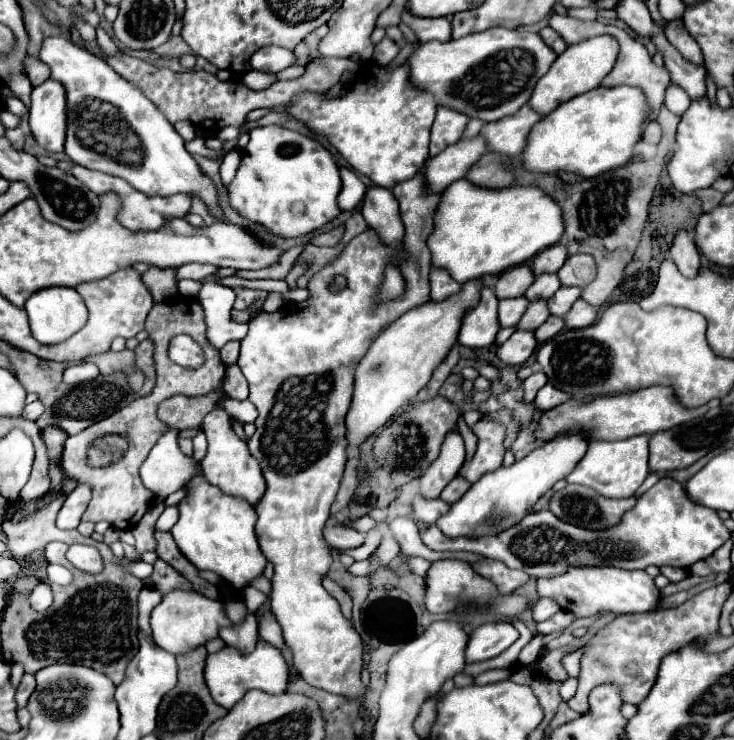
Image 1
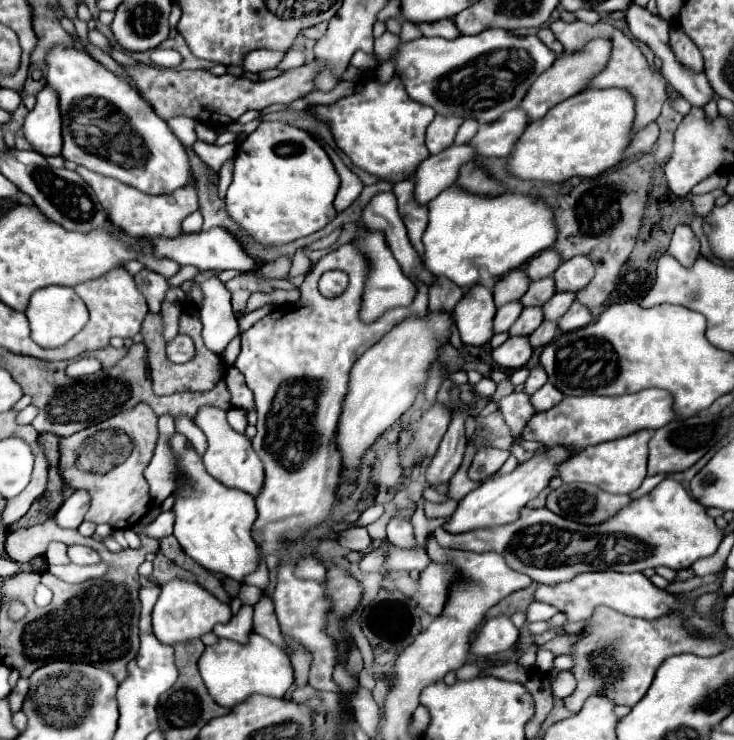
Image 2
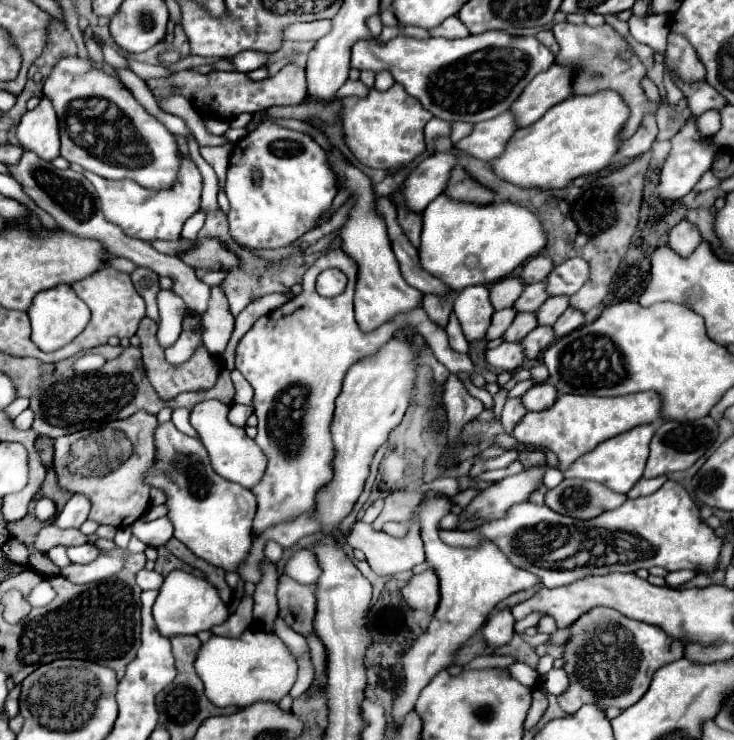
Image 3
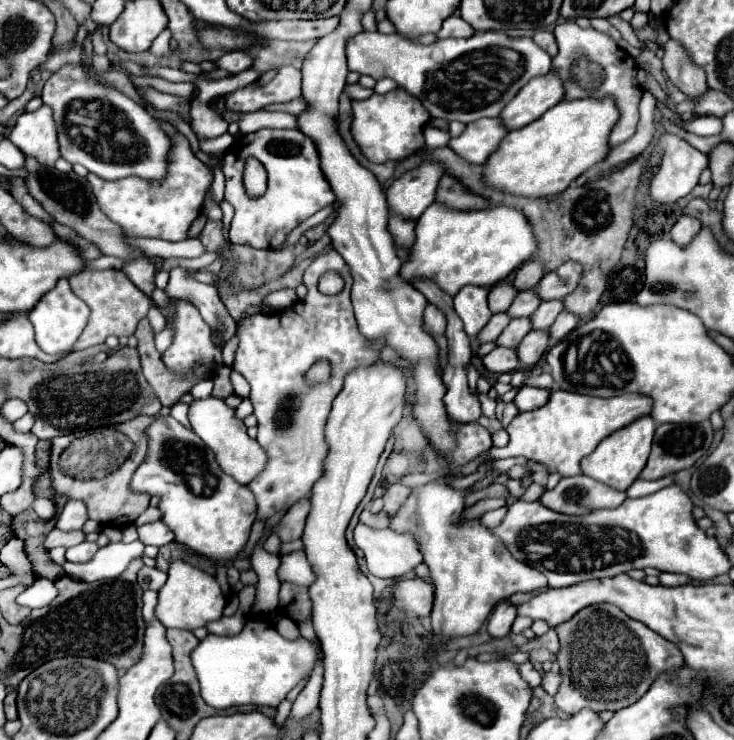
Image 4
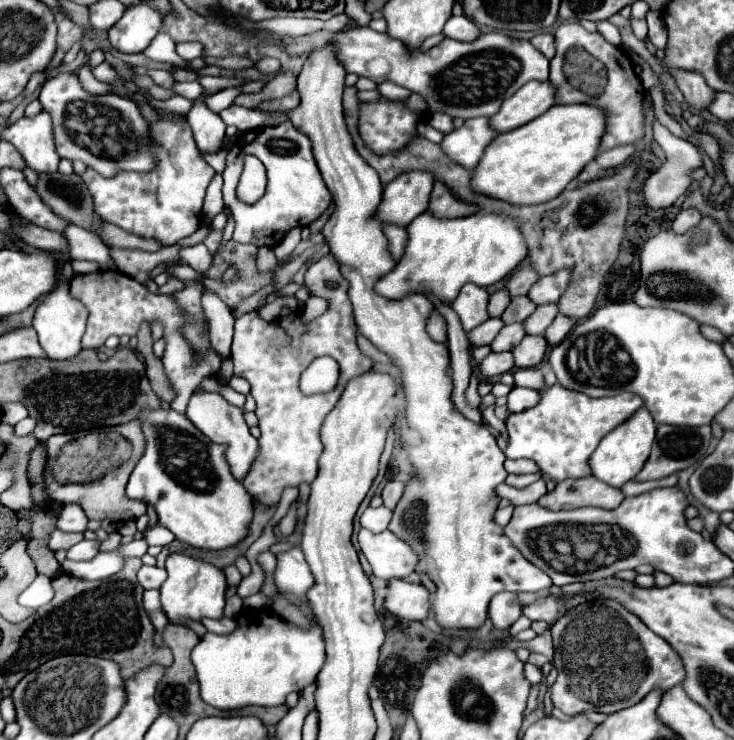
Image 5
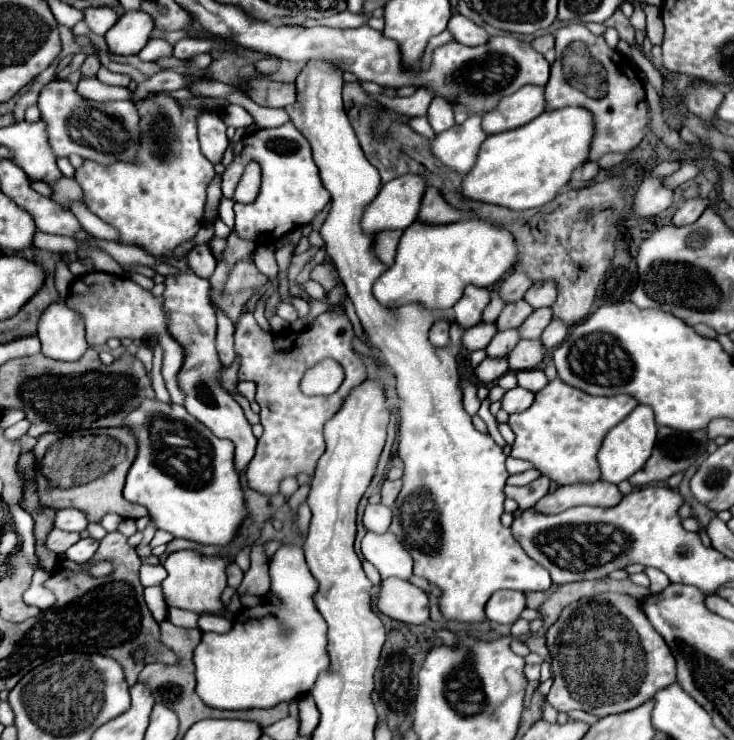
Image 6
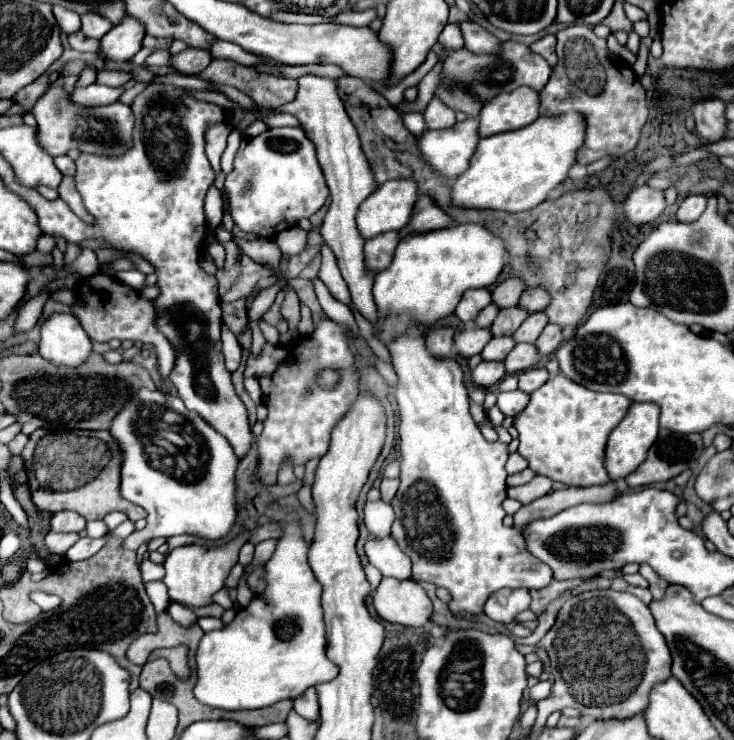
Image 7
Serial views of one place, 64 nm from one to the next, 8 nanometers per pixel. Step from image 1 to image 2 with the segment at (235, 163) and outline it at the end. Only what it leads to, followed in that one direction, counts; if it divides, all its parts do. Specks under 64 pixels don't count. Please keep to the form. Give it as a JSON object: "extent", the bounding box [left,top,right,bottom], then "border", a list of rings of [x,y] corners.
{"extent":[218,157,234,200],"border":[[[234,157],[228,159],[221,167],[218,177],[218,193],[222,200],[225,200],[227,189],[232,181]]]}

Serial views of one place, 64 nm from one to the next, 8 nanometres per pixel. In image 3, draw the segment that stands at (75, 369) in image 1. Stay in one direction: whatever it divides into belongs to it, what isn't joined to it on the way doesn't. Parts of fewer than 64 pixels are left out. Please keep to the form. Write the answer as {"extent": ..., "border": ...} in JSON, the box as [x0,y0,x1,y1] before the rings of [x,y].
{"extent":[74,354,104,374],"border":[[[84,354],[82,358],[78,358],[74,362],[74,370],[76,372],[82,372],[82,374],[88,374],[88,372],[94,372],[94,370],[100,370],[104,366],[104,358],[98,356],[98,354]]]}

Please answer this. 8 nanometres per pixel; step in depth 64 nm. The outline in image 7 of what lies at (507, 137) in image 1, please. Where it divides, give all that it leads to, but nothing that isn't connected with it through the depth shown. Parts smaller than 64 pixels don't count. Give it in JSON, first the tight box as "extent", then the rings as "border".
{"extent":[420,118,480,180],"border":[[[466,118],[446,130],[428,130],[420,138],[420,152],[442,176],[454,180],[470,166],[470,158],[480,142],[478,120]]]}

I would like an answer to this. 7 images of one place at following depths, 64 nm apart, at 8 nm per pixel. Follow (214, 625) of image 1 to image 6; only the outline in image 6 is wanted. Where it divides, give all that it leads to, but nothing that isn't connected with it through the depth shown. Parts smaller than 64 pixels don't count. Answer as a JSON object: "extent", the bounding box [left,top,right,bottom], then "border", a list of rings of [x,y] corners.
{"extent":[162,550,228,614],"border":[[[192,550],[172,552],[166,558],[168,578],[162,582],[162,592],[168,608],[182,608],[194,614],[218,614],[224,612],[224,604],[220,600],[222,590],[226,588],[226,566],[228,560],[222,558],[206,558]]]}

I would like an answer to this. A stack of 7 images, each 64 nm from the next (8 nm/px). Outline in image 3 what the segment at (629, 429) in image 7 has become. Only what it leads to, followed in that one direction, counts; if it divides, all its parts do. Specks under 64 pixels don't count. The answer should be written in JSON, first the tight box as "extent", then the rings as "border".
{"extent":[562,424,656,494],"border":[[[644,424],[644,426],[636,426],[634,430],[628,430],[620,436],[614,436],[614,438],[598,444],[594,450],[582,454],[568,470],[562,470],[564,478],[594,480],[594,482],[604,484],[612,492],[626,494],[644,474],[644,466],[646,466],[646,460],[648,460],[648,444],[652,440],[654,430],[656,428],[652,424]]]}

